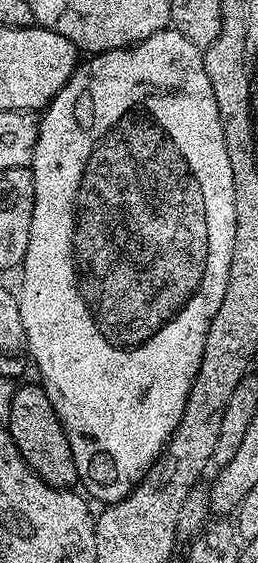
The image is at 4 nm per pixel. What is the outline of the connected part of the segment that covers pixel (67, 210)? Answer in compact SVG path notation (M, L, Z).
M167 29L148 37L143 43L135 43L133 47L103 51L87 58L90 60L87 63L85 60L75 69L64 89L60 89L60 93L56 93L54 100L41 112L38 125L32 164L32 229L20 268L22 284L16 287L20 321L24 321L26 334L24 347L27 352L30 350L34 358L34 367L39 375L37 378L44 393L48 393L48 401L52 401L52 409L56 409L56 417L60 417L64 433L72 445L78 483L86 486L85 494L91 500L99 499L102 505L119 503L128 497L128 493L158 460L176 425L180 425L192 381L200 369L200 357L204 353L210 322L212 317L216 317L216 309L220 309L220 301L224 301L224 289L228 285L232 265L236 237L232 161L228 161L224 129L204 61L190 59L191 45L192 41L181 38L173 29Z

